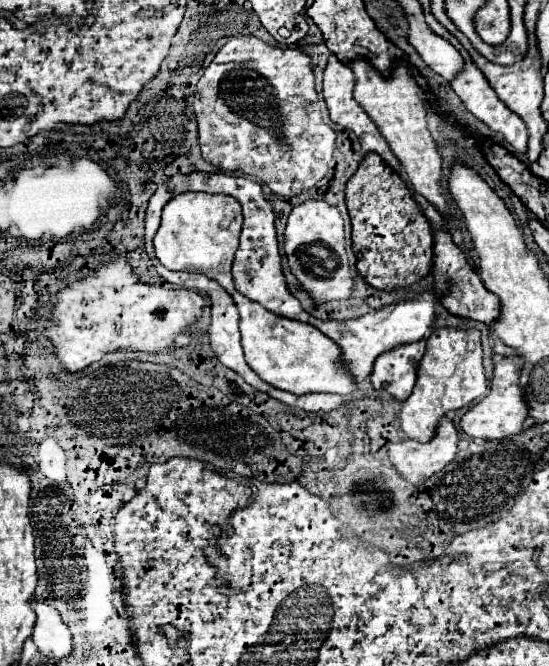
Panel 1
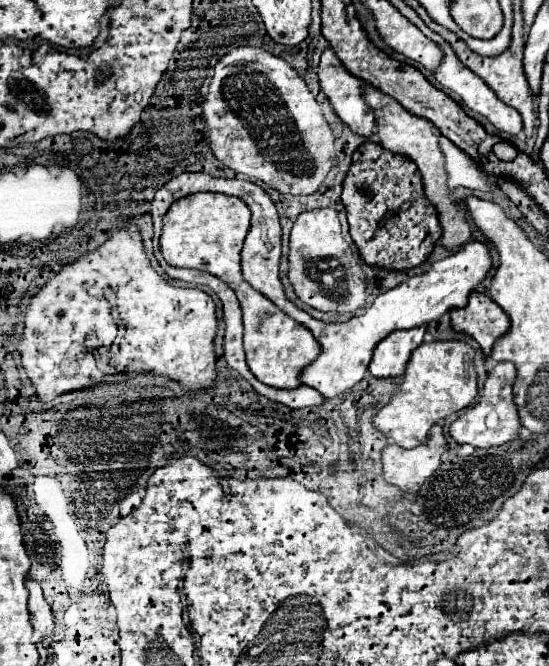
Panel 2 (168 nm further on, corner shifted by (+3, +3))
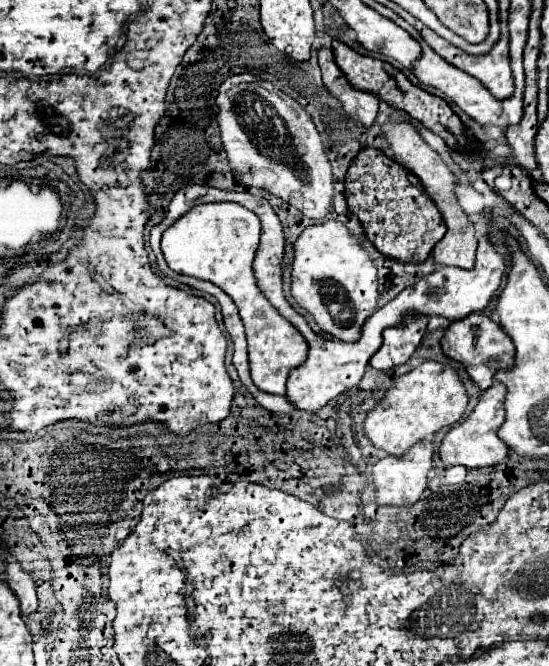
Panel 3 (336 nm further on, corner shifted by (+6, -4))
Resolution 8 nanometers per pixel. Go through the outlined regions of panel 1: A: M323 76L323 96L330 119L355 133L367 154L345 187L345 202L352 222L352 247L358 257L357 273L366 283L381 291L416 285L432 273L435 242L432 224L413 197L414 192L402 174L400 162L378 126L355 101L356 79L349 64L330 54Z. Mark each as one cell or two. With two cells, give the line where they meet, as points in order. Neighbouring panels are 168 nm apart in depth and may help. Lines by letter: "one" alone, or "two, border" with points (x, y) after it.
A: two, border (366, 153), (370, 151), (376, 152), (389, 166), (401, 172)

